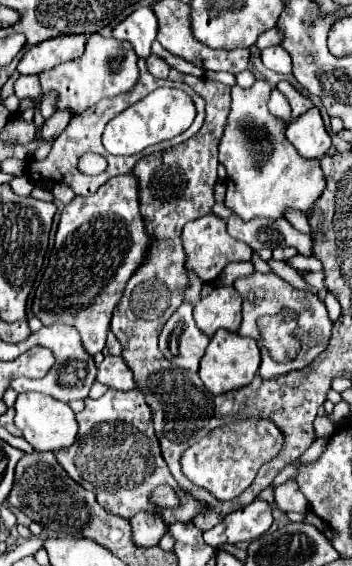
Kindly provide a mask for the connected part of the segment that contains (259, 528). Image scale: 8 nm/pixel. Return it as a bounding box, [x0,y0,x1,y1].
[204,500,272,548]

